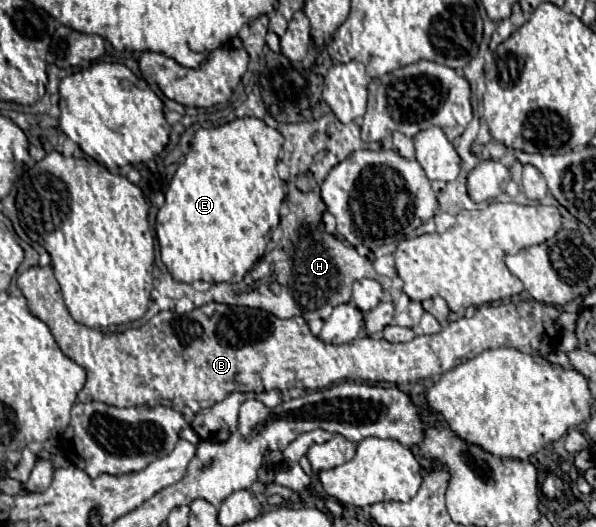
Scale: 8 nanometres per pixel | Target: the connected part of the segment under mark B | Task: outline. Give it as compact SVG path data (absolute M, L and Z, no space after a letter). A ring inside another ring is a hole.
M30 267L18 277L18 287L28 299L30 311L50 327L64 355L86 369L88 381L80 393L80 401L102 401L114 407L156 407L174 399L174 409L184 417L192 417L224 401L232 391L262 393L292 387L316 391L342 379L400 385L438 377L486 349L512 347L546 357L560 341L556 325L558 309L534 299L522 301L522 305L482 305L474 317L446 323L440 333L418 335L410 343L356 337L352 343L330 345L314 337L302 317L278 319L260 309L238 309L220 303L196 307L186 315L162 311L160 323L152 319L142 327L121 333L103 333L70 317L52 267Z

